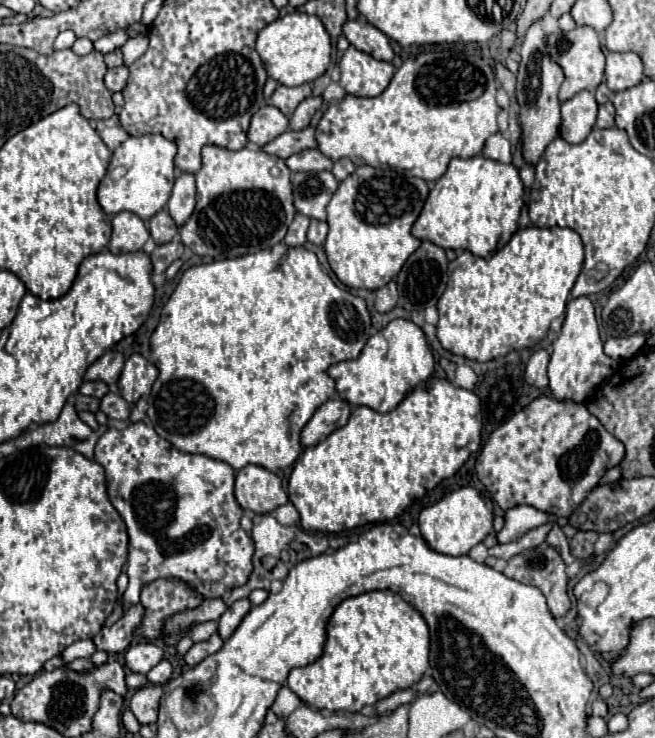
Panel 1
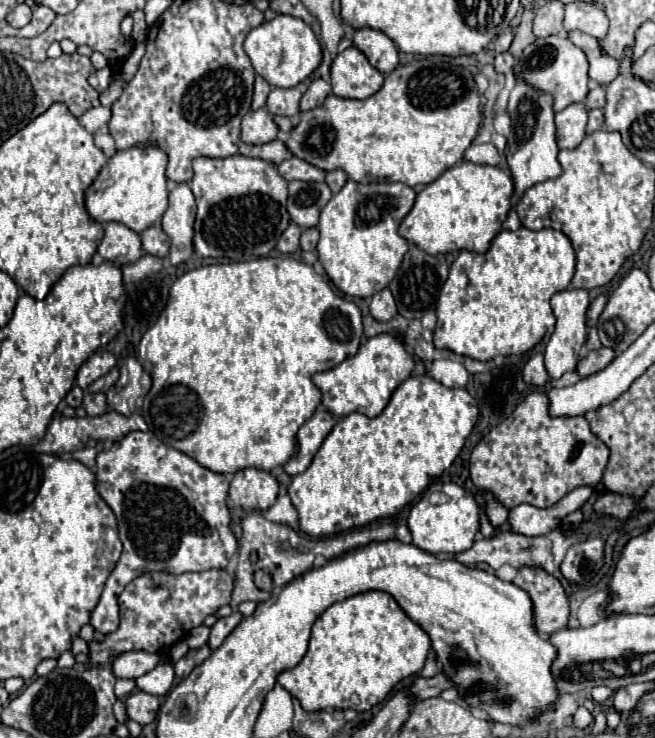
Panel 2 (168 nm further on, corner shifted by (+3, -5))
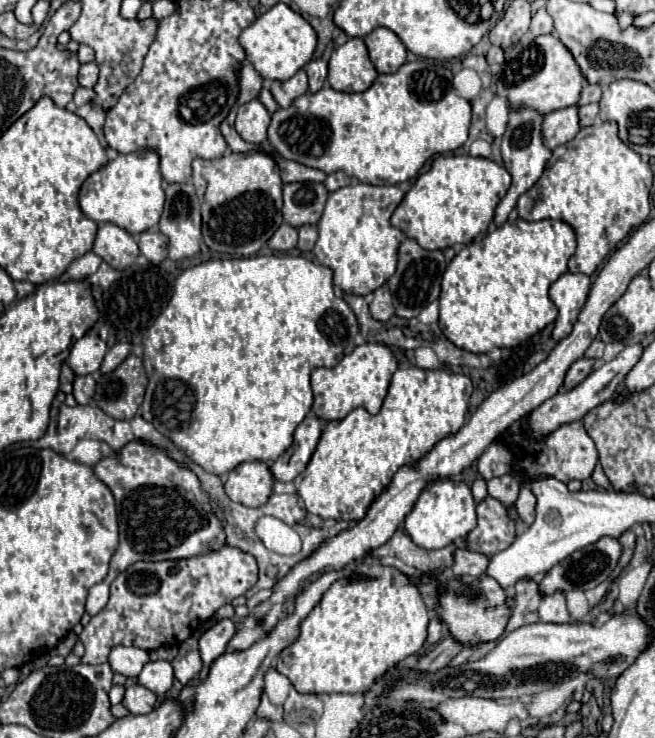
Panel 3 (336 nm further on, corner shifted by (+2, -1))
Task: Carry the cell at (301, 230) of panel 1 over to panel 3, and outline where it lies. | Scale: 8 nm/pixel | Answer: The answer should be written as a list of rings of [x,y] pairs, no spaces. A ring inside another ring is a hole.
[[[282,224],[274,236],[268,240],[268,248],[276,250],[276,252],[288,252],[292,248],[296,248],[298,242],[298,230],[290,224]]]

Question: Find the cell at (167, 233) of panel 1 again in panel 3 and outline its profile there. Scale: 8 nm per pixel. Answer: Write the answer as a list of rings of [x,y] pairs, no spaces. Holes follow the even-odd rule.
[[[146,230],[138,236],[140,254],[144,254],[152,264],[160,264],[168,256],[168,238],[158,230]]]

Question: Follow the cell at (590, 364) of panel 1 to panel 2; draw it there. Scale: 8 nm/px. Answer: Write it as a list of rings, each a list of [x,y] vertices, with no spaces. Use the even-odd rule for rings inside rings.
[[[563,290],[551,298],[551,308],[557,318],[555,332],[551,334],[545,348],[545,368],[549,378],[561,378],[567,372],[575,372],[579,364],[579,352],[587,342],[587,310],[589,310],[587,290]]]

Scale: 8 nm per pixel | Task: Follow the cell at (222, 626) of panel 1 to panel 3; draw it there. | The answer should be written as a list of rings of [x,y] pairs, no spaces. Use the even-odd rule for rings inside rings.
[[[220,620],[216,622],[216,626],[208,628],[200,642],[198,642],[198,648],[200,648],[200,656],[202,656],[203,668],[197,677],[196,682],[204,681],[208,675],[208,670],[212,666],[212,662],[226,652],[228,648],[228,638],[232,638],[232,634],[236,632],[236,624],[232,620]]]

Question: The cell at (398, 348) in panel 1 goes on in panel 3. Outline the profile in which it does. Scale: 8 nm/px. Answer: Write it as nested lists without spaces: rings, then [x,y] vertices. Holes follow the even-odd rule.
[[[362,344],[356,346],[352,354],[344,356],[338,366],[334,368],[316,368],[312,372],[310,384],[314,392],[314,404],[312,412],[320,420],[342,420],[346,418],[354,408],[362,406],[370,414],[376,414],[382,406],[382,400],[388,392],[388,384],[392,374],[396,372],[398,364],[394,360],[394,354],[384,344]]]

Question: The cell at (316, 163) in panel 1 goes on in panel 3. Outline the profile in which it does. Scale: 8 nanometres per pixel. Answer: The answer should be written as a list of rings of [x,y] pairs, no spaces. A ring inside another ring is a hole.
[[[276,158],[276,162],[278,162],[284,184],[288,184],[288,182],[324,182],[326,180],[326,174],[322,170],[308,168],[300,162],[284,160],[284,158]]]

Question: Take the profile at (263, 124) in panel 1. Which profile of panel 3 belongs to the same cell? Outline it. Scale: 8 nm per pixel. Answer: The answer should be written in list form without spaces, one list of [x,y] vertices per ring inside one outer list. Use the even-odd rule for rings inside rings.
[[[250,100],[238,106],[238,116],[234,122],[236,132],[242,140],[250,144],[266,142],[266,130],[270,126],[270,112],[264,108],[260,100]]]

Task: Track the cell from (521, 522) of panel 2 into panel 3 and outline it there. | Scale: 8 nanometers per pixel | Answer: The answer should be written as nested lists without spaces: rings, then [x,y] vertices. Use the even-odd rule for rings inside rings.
[[[522,488],[520,490],[520,496],[516,500],[516,510],[518,510],[518,516],[526,522],[526,524],[532,524],[532,510],[536,506],[536,498],[532,498],[532,492],[528,488]]]

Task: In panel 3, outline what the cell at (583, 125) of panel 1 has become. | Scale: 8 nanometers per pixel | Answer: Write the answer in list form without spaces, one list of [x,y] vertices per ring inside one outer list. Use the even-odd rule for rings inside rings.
[[[576,106],[554,110],[554,112],[546,114],[544,122],[542,122],[544,146],[554,150],[554,148],[570,142],[578,134],[578,130],[580,130],[580,124],[578,124],[578,108]]]

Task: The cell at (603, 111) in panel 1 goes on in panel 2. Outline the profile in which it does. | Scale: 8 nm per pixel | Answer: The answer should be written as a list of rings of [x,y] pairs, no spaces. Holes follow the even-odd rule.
[[[589,110],[589,124],[587,124],[587,132],[595,132],[603,126],[605,122],[605,116],[603,116],[603,110]]]

